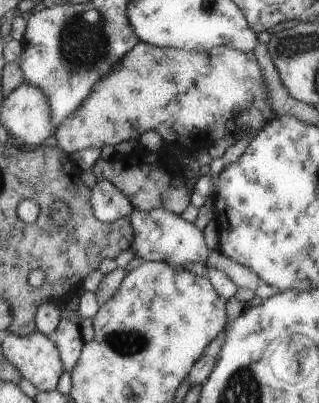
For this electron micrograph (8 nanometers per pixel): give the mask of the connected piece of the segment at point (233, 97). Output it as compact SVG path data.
M139 41L105 78L95 82L91 94L79 105L79 110L75 110L75 114L67 118L63 126L54 130L50 143L68 156L85 148L114 147L119 142L137 140L144 132L153 131L167 144L177 144L177 147L193 154L213 145L225 135L250 134L253 138L274 116L275 112L267 104L261 68L251 51L241 52L223 44L210 50L185 51Z

